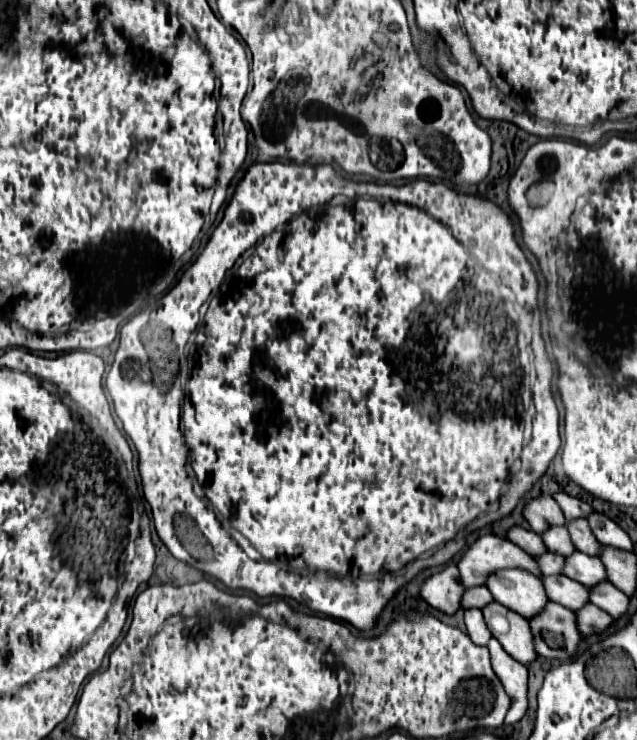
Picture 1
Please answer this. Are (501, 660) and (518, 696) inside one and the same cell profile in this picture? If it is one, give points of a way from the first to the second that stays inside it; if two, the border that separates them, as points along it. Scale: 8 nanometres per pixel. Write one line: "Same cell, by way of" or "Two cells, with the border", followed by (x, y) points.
Same cell, by way of (511, 676)

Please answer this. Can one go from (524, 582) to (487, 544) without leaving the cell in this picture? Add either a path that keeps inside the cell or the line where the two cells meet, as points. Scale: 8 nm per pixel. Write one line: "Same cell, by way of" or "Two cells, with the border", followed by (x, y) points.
Two cells, with the border (485, 585), (486, 579), (490, 575), (492, 575), (492, 573), (495, 573), (500, 569), (520, 568), (529, 571), (531, 574), (537, 575), (540, 578)

